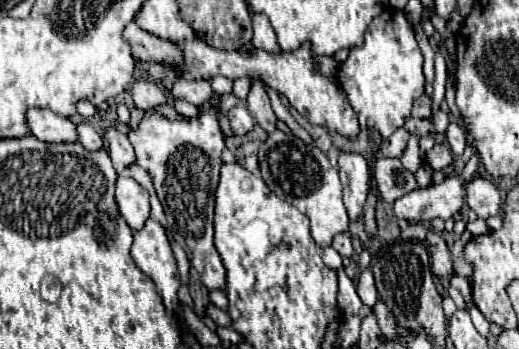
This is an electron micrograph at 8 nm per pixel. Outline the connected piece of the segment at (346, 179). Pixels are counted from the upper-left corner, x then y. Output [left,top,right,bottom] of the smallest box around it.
[338,153,370,223]

